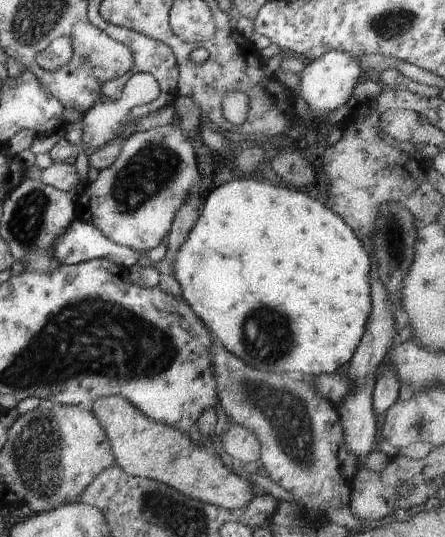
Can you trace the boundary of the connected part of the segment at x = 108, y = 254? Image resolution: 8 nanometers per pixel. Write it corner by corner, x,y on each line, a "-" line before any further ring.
75,217
65,232
53,243
51,255
62,266
104,258
125,268
138,264
146,252
110,241
93,225

